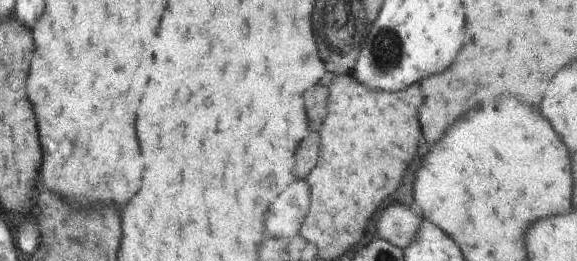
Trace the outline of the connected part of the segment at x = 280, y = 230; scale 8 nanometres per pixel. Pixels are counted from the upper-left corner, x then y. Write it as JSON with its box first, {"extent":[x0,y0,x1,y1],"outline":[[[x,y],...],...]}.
{"extent":[264,180,310,238],"outline":[[[304,180],[292,182],[268,208],[264,226],[270,237],[291,238],[299,234],[310,204],[310,190]]]}

